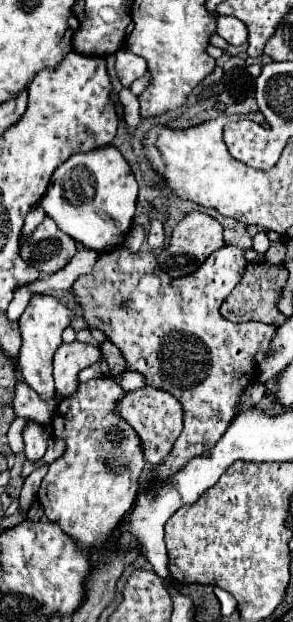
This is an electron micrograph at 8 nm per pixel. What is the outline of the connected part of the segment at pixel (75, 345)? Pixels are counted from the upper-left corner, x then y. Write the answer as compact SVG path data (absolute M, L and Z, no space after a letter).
M73 341L61 343L55 351L53 359L53 375L55 375L55 389L59 395L67 397L77 391L77 373L101 359L101 349L89 343Z

